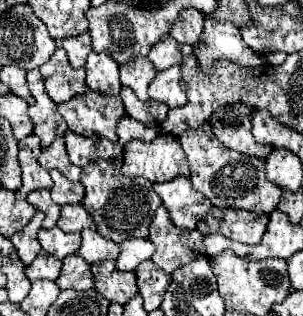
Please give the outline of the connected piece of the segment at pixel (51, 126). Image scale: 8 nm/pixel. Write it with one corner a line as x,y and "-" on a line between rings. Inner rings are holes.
35,68
35,70
27,72
26,79
29,92
35,98
35,104
29,106
29,116
31,116
33,124
35,124
33,134
37,134
41,138
41,148
45,150
45,148
49,148
53,144
55,138
65,134
67,126
65,126
65,120
59,114
57,104
47,94
39,70

